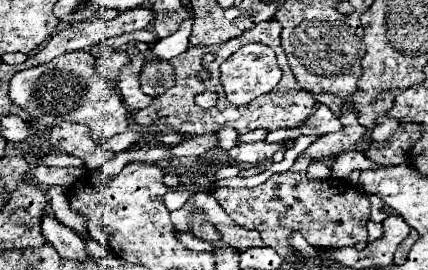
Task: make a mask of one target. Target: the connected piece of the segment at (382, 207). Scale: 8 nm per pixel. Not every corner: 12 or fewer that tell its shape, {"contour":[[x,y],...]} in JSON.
{"contour":[[367,196],[371,205],[370,220],[382,223],[389,215],[379,197]]}

